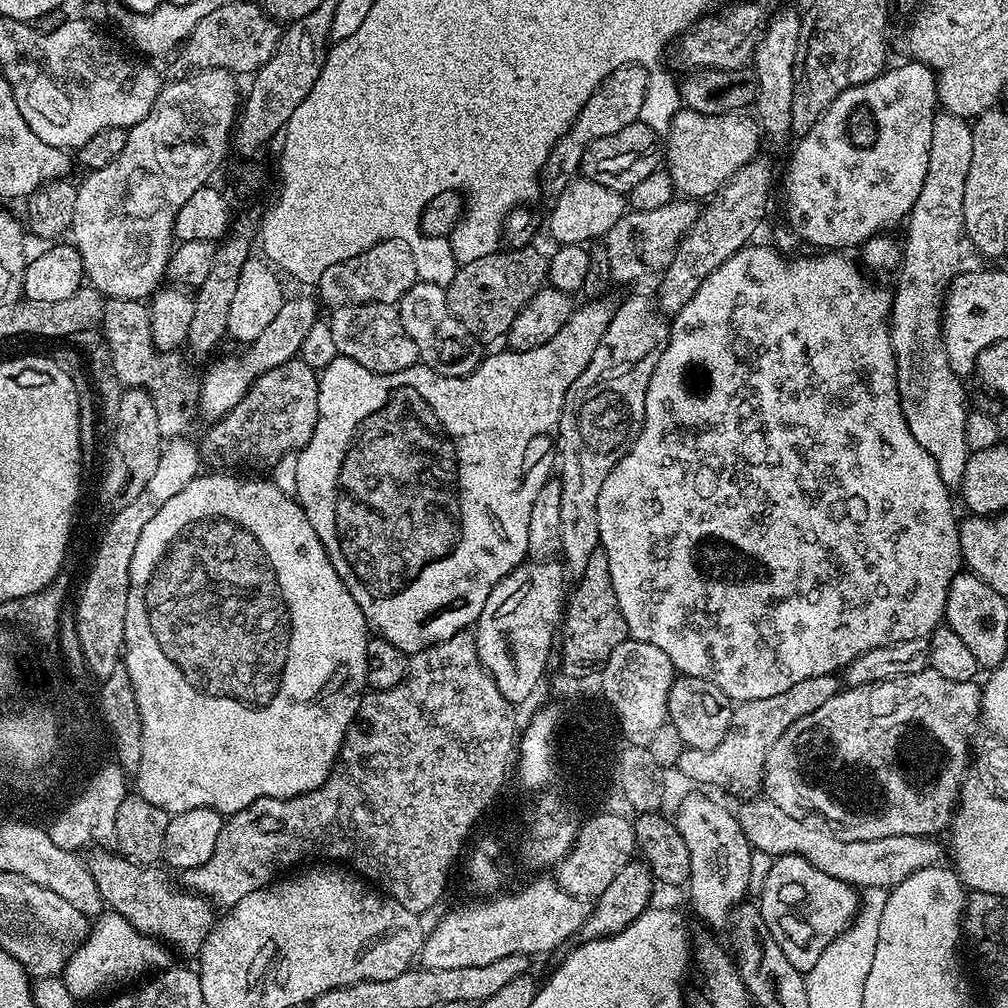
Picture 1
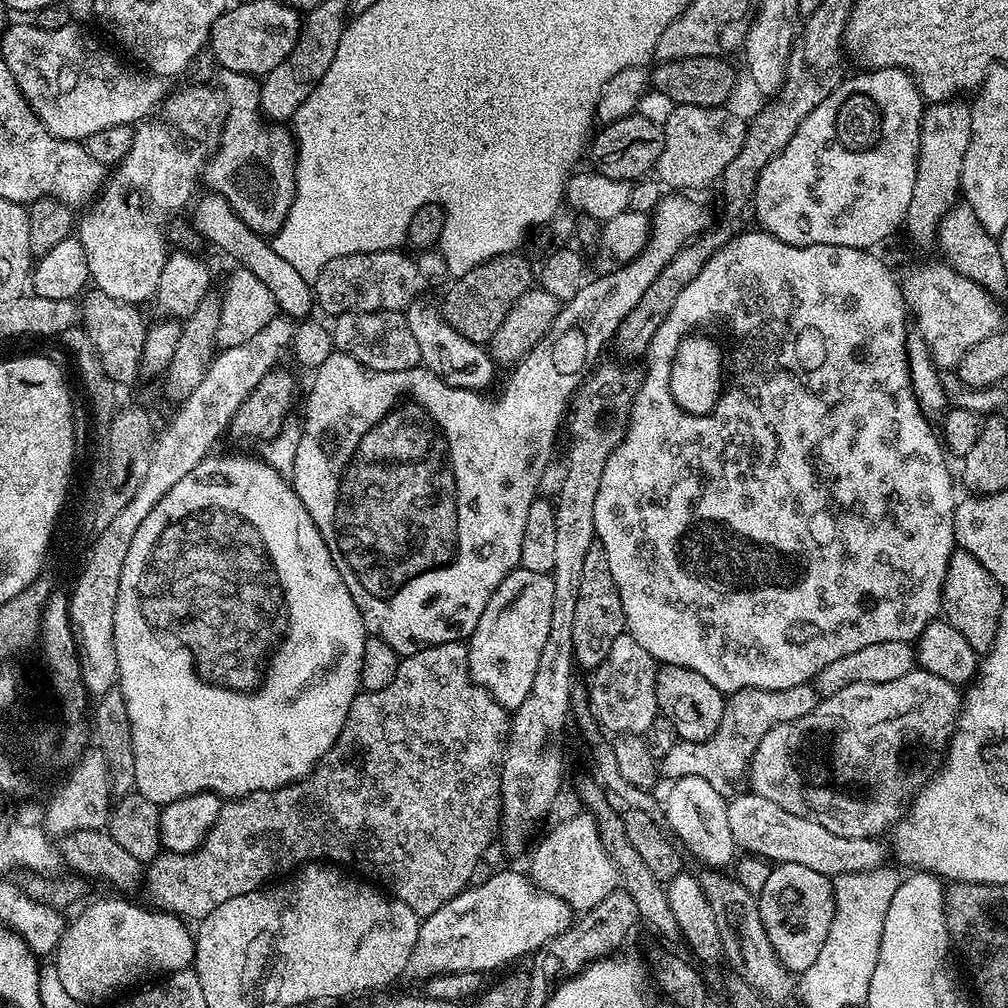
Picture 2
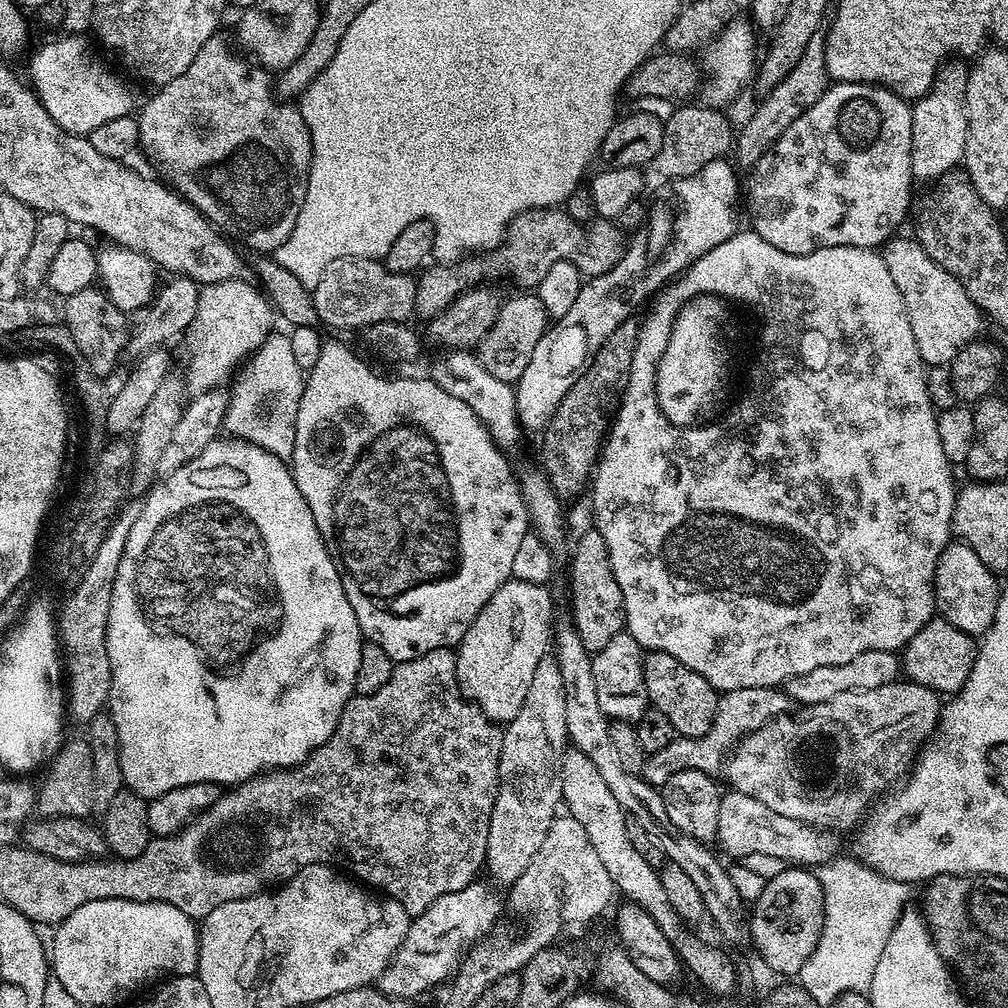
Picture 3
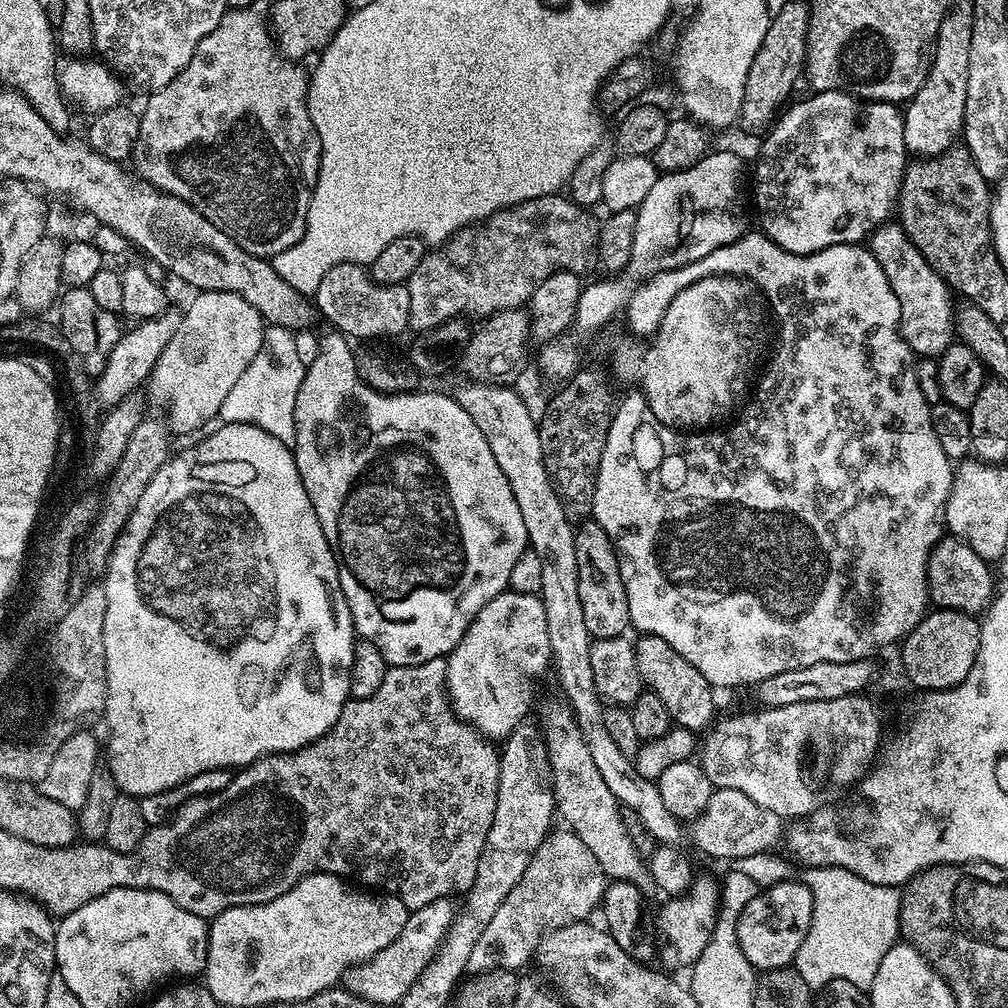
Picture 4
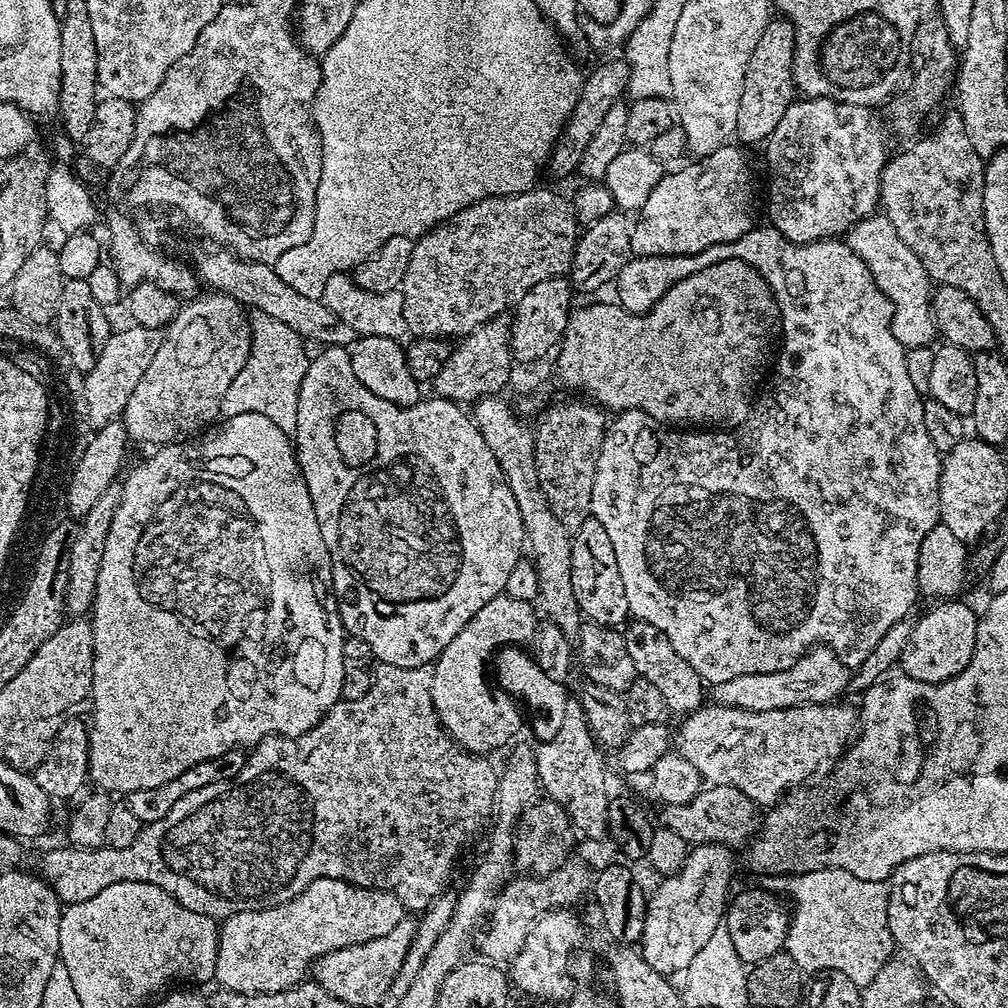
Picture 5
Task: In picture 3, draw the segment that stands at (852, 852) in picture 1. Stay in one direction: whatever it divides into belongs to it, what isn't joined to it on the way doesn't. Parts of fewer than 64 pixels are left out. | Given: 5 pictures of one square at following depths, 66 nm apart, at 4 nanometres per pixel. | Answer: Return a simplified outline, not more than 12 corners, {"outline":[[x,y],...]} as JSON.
{"outline":[[721,795],[715,843],[788,866],[841,855],[831,831]]}

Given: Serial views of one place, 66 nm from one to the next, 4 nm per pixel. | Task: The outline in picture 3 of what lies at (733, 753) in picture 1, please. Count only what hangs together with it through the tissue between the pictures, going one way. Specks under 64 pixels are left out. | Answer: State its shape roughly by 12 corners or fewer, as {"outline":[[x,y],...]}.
{"outline":[[783,687],[723,693],[710,730],[644,761],[663,789],[682,770],[716,774],[744,737],[794,702]]}

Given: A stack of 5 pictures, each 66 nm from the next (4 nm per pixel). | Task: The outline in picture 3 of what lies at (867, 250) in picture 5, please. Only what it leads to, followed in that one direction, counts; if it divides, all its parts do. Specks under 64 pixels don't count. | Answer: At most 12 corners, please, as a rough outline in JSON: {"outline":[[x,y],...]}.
{"outline":[[915,238],[882,255],[928,366],[981,335],[980,307]]}

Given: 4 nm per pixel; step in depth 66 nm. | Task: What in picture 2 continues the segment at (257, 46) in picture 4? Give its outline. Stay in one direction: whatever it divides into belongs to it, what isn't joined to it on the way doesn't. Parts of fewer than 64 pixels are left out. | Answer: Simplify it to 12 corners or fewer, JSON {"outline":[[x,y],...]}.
{"outline":[[225,71],[202,184],[271,238],[294,202],[296,138],[253,77]]}

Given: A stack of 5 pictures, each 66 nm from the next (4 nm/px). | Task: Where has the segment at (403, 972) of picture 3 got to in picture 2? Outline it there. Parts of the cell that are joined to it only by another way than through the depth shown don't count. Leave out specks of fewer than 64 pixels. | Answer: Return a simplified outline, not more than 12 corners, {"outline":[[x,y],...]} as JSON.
{"outline":[[496,872],[421,919],[407,975],[488,974],[572,923]]}

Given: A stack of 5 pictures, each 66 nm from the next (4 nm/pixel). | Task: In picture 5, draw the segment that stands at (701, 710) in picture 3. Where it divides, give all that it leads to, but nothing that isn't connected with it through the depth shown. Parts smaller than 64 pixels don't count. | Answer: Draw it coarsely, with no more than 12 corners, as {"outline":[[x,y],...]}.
{"outline":[[658,626],[622,631],[637,677],[669,713],[702,707],[706,681]]}

